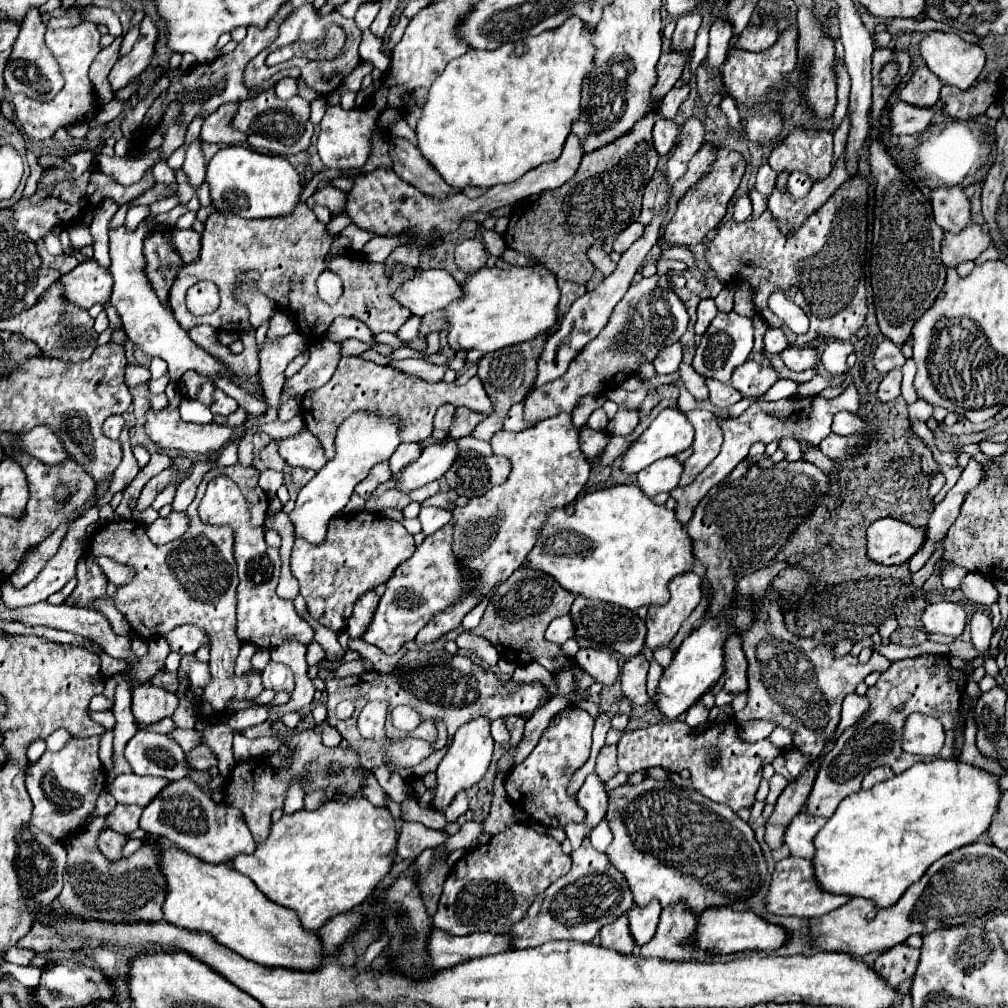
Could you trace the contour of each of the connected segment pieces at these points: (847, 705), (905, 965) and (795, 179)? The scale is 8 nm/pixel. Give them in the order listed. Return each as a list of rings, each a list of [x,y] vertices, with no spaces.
[[[855,693],[847,695],[843,699],[843,709],[841,709],[841,723],[837,727],[837,733],[835,733],[835,739],[847,729],[851,727],[855,721],[859,721],[859,717],[869,709],[869,701],[867,697],[859,697]]]
[[[905,943],[895,945],[893,949],[881,953],[877,961],[873,963],[873,969],[877,975],[883,975],[891,987],[899,985],[905,977],[913,975],[919,963],[919,949],[913,949]]]
[[[793,171],[791,177],[789,177],[789,183],[787,183],[793,199],[801,199],[803,195],[807,195],[809,189],[811,189],[811,185],[813,185],[811,177],[803,175],[803,171]]]

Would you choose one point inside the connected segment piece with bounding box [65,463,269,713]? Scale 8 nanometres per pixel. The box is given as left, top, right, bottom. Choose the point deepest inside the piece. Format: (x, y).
(192, 580)

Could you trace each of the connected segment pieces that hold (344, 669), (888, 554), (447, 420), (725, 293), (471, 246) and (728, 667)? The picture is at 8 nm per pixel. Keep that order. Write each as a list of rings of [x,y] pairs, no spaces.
[[[357,659],[357,661],[351,661],[351,663],[343,663],[339,665],[337,673],[353,673],[353,675],[359,675],[363,671],[367,671],[369,665],[363,661],[363,659]]]
[[[891,517],[877,519],[867,529],[867,557],[879,565],[901,565],[919,551],[923,541],[923,529]]]
[[[441,405],[437,409],[437,415],[435,415],[435,429],[443,429],[443,431],[449,431],[449,425],[451,425],[451,419],[455,415],[455,405]]]
[[[725,287],[725,289],[717,295],[715,303],[717,303],[717,309],[719,309],[719,311],[731,313],[731,311],[733,311],[733,289],[731,289],[731,287]]]
[[[477,239],[463,241],[455,249],[455,263],[465,273],[479,271],[481,267],[485,267],[485,261],[487,261],[487,251],[485,251],[483,243]]]
[[[731,633],[723,647],[725,653],[725,691],[741,693],[747,691],[747,659],[741,649],[741,637]]]

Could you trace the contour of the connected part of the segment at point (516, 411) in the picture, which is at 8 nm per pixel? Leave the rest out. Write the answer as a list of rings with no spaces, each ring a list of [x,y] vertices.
[[[515,403],[511,407],[511,411],[505,417],[505,429],[509,429],[509,431],[527,429],[527,421],[523,419],[523,403]]]

